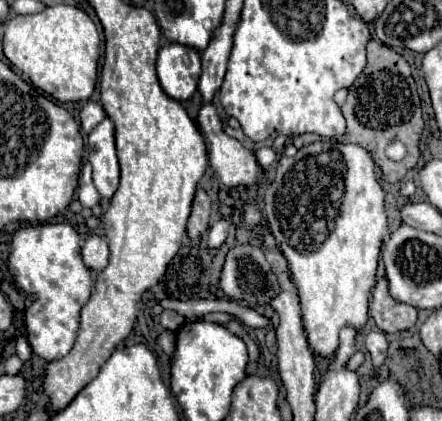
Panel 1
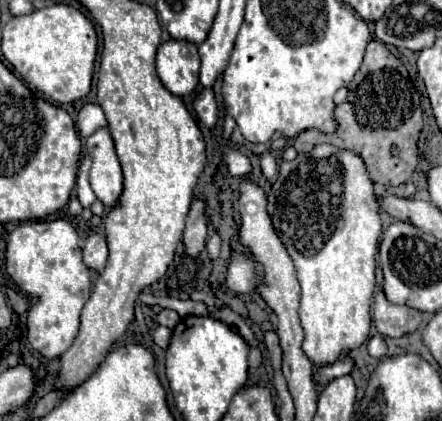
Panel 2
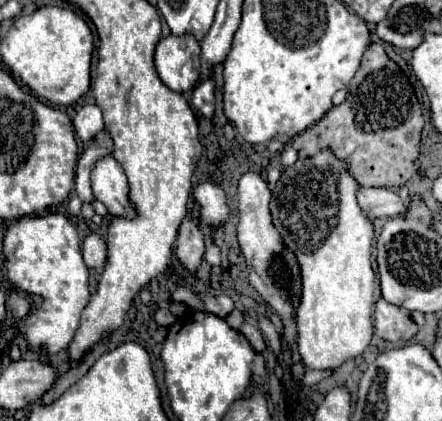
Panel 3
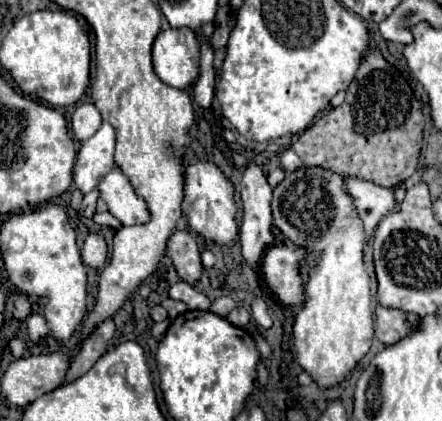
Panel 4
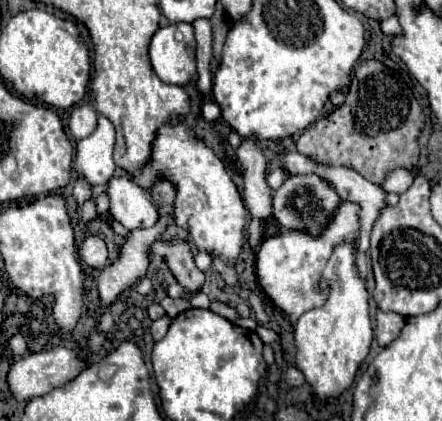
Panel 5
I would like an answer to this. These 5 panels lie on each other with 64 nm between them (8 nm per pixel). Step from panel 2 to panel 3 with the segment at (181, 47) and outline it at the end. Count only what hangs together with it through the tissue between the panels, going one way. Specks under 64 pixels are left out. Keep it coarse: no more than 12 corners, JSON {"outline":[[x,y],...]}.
{"outline":[[166,36],[156,46],[156,72],[174,92],[200,80],[194,36]]}

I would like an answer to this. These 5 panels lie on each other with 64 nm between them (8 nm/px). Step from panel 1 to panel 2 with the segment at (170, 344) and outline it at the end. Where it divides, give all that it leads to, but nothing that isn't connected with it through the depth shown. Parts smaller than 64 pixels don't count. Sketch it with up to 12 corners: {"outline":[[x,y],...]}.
{"outline":[[158,326],[153,334],[154,343],[163,349],[170,344],[172,331]]}

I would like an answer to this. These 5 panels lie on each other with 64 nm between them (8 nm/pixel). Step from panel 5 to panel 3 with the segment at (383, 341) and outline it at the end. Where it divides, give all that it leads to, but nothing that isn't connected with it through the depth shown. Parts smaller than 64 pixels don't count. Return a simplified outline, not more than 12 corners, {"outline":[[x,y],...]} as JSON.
{"outline":[[376,302],[374,332],[392,342],[410,340],[424,316]]}

